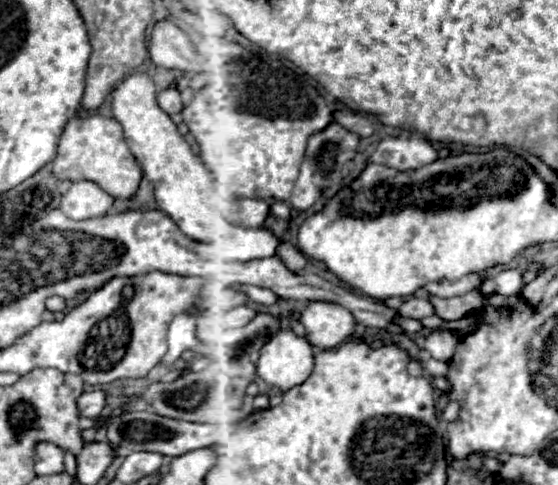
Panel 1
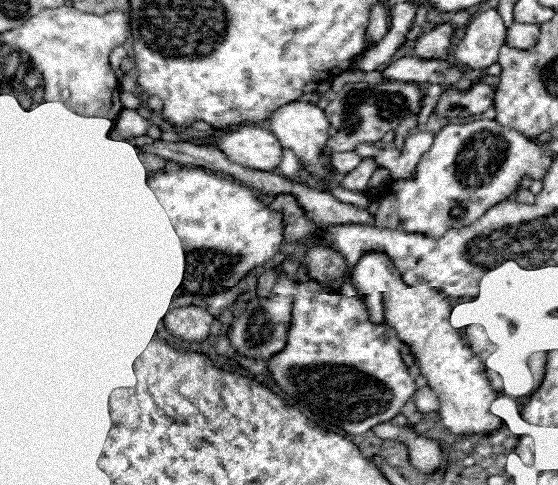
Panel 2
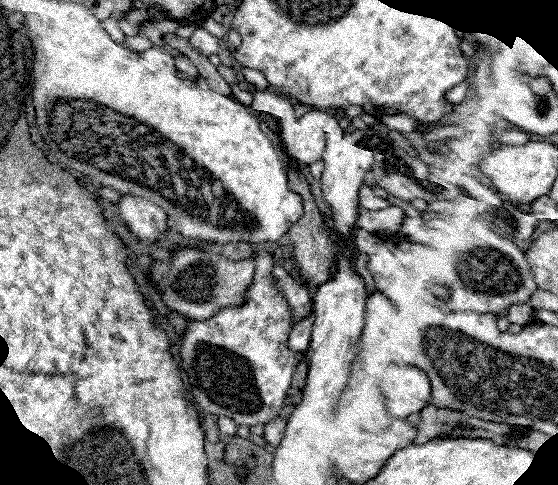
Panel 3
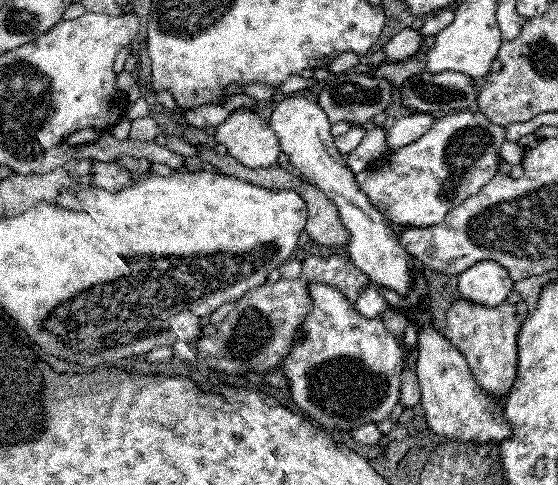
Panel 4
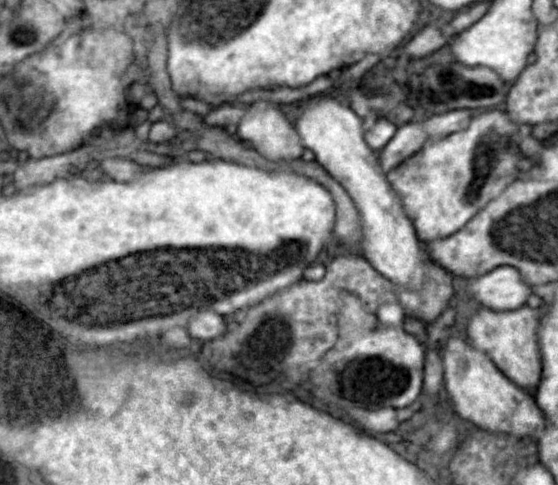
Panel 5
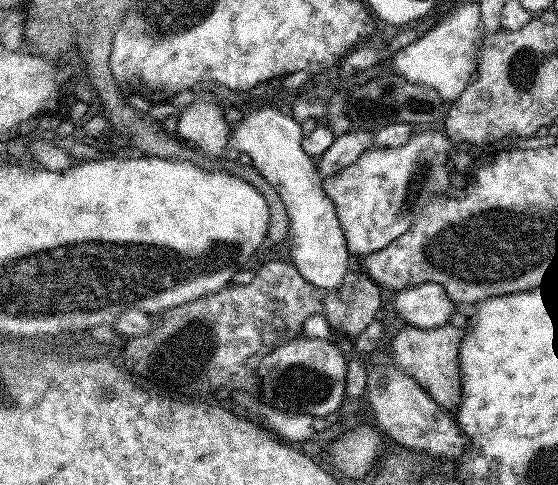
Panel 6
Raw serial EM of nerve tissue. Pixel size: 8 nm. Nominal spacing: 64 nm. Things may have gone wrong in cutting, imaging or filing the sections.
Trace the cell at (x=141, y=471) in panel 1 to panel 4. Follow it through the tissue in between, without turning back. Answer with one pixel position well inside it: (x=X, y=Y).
(x=404, y=44)

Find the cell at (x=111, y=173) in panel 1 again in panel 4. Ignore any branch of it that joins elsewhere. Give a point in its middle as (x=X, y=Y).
(x=488, y=339)

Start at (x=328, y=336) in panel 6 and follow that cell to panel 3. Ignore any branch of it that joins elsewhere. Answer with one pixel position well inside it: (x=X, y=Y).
(x=299, y=338)

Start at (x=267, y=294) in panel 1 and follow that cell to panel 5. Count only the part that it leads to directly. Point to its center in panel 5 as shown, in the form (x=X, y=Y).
(x=450, y=180)

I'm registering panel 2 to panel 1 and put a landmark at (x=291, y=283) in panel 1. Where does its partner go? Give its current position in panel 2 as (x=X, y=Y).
(x=289, y=193)

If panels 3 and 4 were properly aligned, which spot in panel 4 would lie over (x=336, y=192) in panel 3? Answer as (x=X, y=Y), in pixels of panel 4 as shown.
(x=313, y=163)

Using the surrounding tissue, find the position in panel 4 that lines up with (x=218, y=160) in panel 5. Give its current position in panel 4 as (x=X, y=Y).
(x=198, y=167)

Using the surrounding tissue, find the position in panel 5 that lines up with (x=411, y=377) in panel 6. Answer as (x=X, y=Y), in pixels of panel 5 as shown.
(x=489, y=361)

